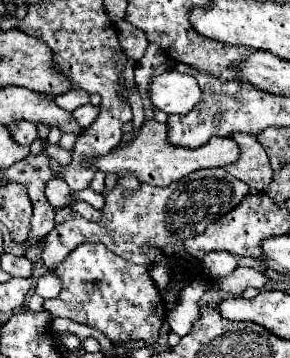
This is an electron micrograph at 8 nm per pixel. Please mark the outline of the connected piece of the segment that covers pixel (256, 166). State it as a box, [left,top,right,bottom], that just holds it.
[223,133,273,191]

